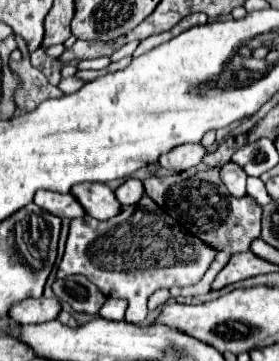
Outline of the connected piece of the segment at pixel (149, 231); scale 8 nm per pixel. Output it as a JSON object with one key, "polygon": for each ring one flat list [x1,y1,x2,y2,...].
{"polygon":[[144,195,136,205,122,207,122,211,110,221,96,221,86,215,88,223,80,219,72,219,70,233,64,249,64,257,58,265,58,277,68,277,74,273,86,275,106,297,126,299,128,309,124,319,128,323,140,323,148,315,148,297,164,287,186,287,194,285,202,279,210,263,214,261,214,249,206,247,200,239,190,235,176,219,172,219,164,209,160,209,148,195]]}

